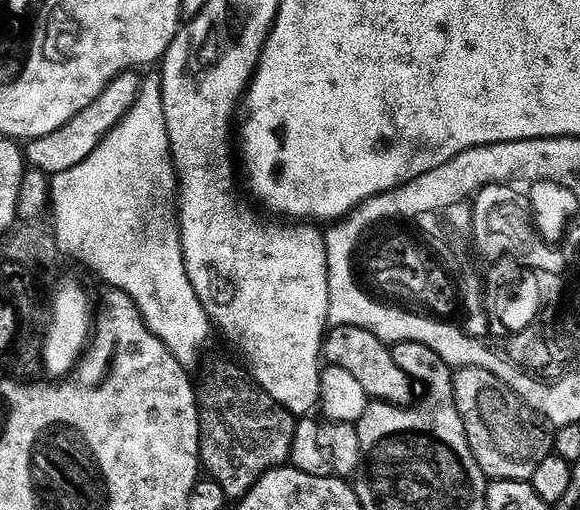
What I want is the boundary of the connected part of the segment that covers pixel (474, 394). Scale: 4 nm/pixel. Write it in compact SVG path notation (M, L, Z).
M459 368L454 372L454 390L456 406L460 418L467 431L468 446L472 446L472 454L479 463L480 470L491 481L495 480L524 480L529 482L532 474L536 474L536 466L544 462L554 451L554 438L548 431L537 412L529 408L512 389L496 374L483 368Z

